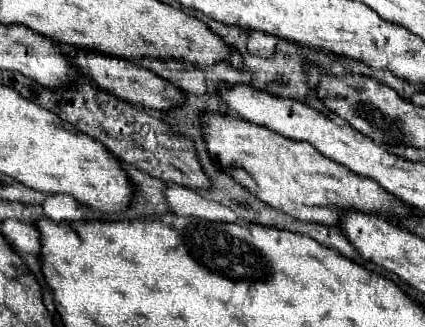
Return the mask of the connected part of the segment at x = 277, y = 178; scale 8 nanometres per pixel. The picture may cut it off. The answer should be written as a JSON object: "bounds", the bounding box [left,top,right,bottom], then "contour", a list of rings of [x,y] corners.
{"bounds":[202,112,408,226],"contour":[[[204,112],[202,138],[208,154],[222,168],[234,168],[232,178],[244,190],[296,220],[336,226],[340,208],[360,208],[370,214],[384,212],[386,216],[408,214],[408,204],[384,192],[374,180],[362,178],[346,166],[322,156],[308,142],[288,140],[264,126],[220,112]]]}

